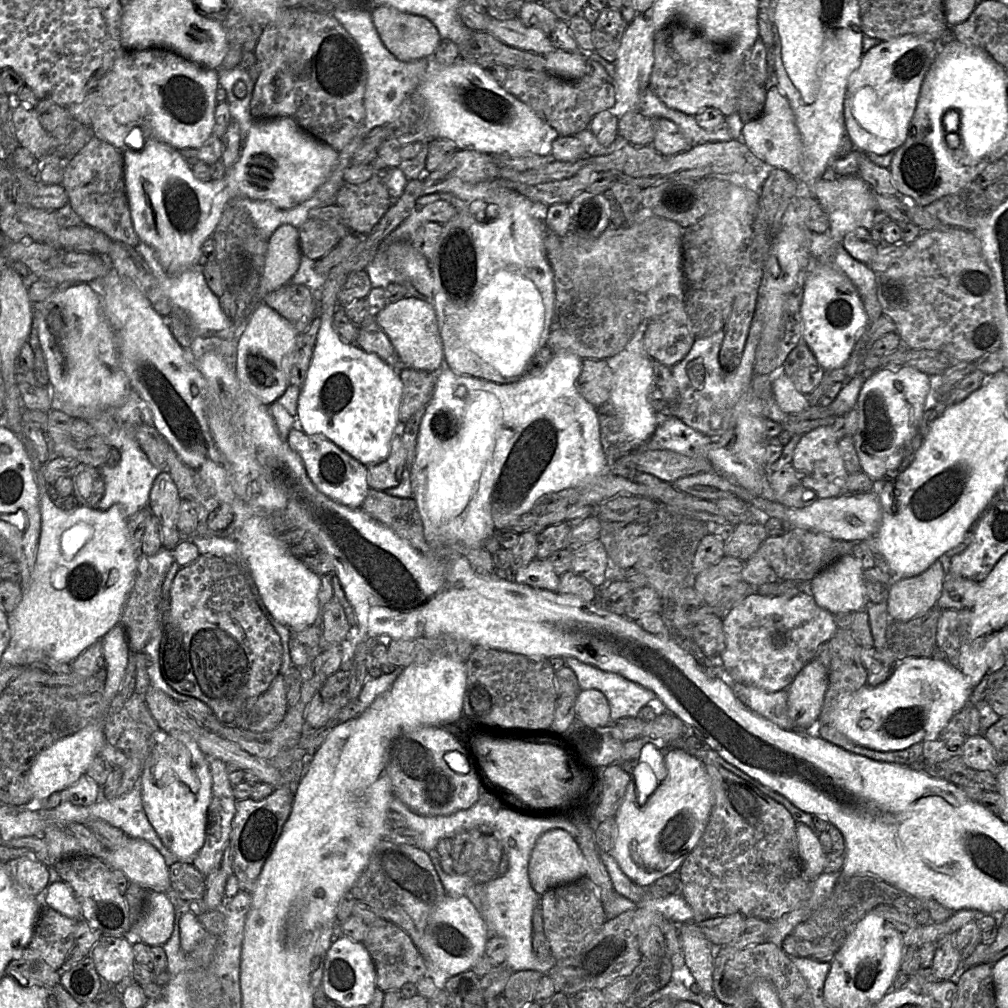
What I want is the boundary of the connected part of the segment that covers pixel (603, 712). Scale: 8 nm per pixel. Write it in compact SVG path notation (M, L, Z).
M596 689L580 690L575 701L576 717L590 726L607 726L610 707L605 695Z

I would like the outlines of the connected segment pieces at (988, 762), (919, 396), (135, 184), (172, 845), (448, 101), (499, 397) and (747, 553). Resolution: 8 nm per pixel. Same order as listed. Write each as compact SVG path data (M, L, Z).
M983 734L966 738L961 757L970 769L996 774L1001 767L995 759L993 746Z
M905 365L895 370L883 369L865 379L855 409L857 428L854 447L862 472L873 481L885 478L904 458L904 449L915 432L924 411L924 403L931 392L930 376Z
M293 118L254 120L238 161L220 180L202 182L192 173L190 164L178 150L157 140L146 140L141 150L122 152L124 179L134 230L140 240L156 253L163 269L172 276L199 266L201 247L210 238L230 200L246 197L271 201L282 209L291 209L313 196L335 167L339 153L327 143L304 130Z
M162 734L146 759L140 776L147 818L165 847L182 862L192 863L205 842L212 796L209 760L195 741L181 742Z
M431 57L416 92L425 103L428 128L433 138L451 140L458 149L511 156L539 154L542 141L551 128L528 105L508 93L488 70L460 57L449 65L440 64Z
M573 353L553 354L544 369L537 374L521 377L507 384L495 384L484 379L459 375L446 365L443 365L436 373L432 398L425 407L425 413L420 423L416 457L410 467L412 496L417 503L425 538L428 542L438 546L446 546L446 543L460 543L469 548L481 548L487 538L495 535L499 529L517 519L518 516L529 512L543 498L552 497L563 490L576 488L596 476L611 471L601 443L599 410L588 403L576 388L576 380L581 373L582 362L583 359Z
M763 519L749 524L737 524L724 541L724 555L745 561L758 550L766 537Z

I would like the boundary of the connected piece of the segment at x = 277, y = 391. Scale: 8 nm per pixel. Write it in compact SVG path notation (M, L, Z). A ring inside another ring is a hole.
M264 303L256 305L248 316L247 326L238 342L236 375L241 385L268 407L277 402L290 385L298 335L288 320Z

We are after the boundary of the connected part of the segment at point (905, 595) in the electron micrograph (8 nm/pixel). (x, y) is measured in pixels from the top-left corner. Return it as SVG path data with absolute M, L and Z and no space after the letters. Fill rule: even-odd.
M936 560L922 573L894 579L886 600L887 613L893 622L904 622L937 607L944 581L944 568Z

